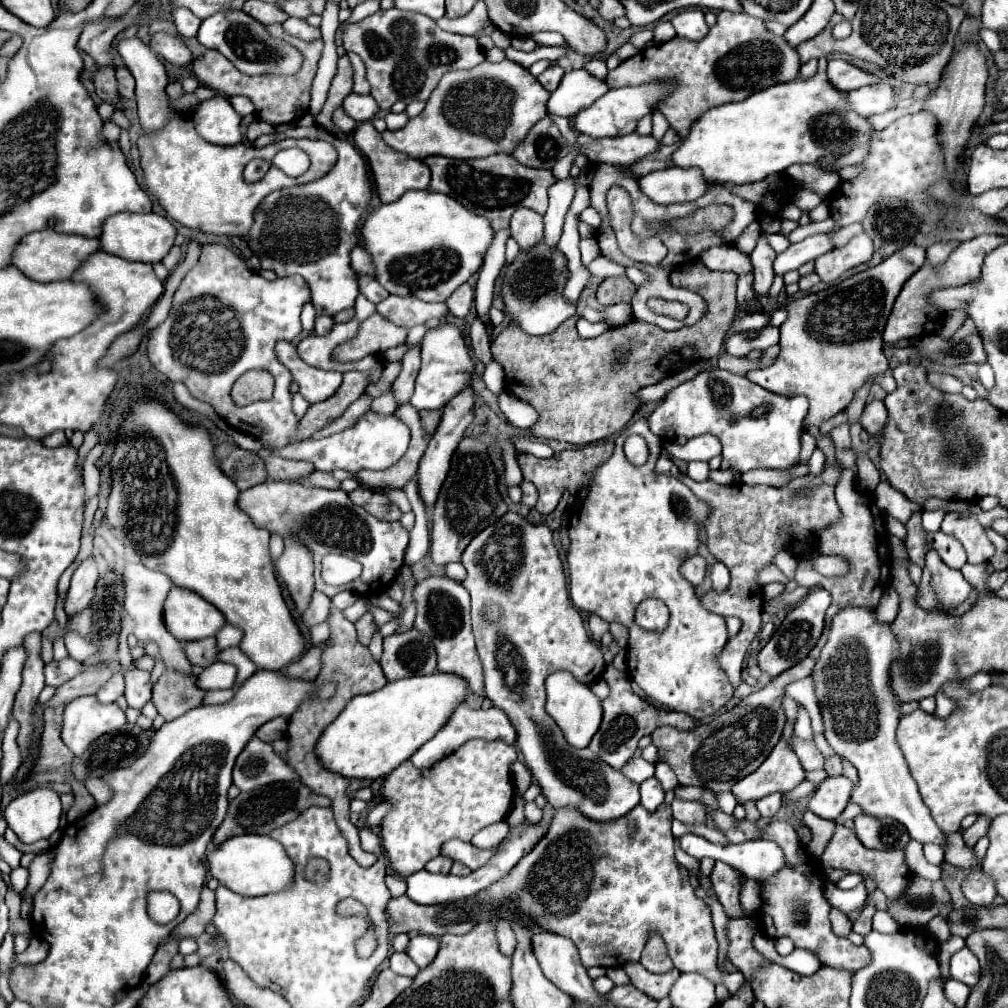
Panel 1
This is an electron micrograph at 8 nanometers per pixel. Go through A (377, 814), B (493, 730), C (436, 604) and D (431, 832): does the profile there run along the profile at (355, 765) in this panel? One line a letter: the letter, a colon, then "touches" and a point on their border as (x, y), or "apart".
A: apart
B: touches (438, 729)
C: touches (457, 675)
D: touches (394, 769)

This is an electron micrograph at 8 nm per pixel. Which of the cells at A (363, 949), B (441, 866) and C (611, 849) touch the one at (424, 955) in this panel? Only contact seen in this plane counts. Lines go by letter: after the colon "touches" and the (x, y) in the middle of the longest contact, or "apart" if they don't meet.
A: apart
B: apart
C: touches (429, 935)

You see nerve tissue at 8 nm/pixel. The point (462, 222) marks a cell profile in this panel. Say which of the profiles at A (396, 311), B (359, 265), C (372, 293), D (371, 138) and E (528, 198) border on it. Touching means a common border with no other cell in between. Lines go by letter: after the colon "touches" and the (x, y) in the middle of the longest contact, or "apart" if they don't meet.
A: touches (417, 298)
B: touches (370, 258)
C: touches (381, 285)
D: touches (405, 192)
E: touches (464, 206)

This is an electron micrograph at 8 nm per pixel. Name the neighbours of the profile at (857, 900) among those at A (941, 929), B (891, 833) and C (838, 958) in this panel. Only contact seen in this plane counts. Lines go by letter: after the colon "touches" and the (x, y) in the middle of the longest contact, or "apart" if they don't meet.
A: apart
B: apart
C: touches (825, 896)

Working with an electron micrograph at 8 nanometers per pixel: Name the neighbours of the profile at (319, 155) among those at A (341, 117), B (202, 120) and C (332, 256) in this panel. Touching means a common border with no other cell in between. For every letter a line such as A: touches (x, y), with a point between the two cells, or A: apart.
A: apart
B: touches (207, 140)
C: touches (292, 185)

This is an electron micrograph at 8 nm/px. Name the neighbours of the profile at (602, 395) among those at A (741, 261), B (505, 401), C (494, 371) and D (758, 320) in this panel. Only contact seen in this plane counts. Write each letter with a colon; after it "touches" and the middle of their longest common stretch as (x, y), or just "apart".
A: touches (717, 270)
B: touches (526, 402)
C: touches (502, 370)
D: touches (732, 323)

